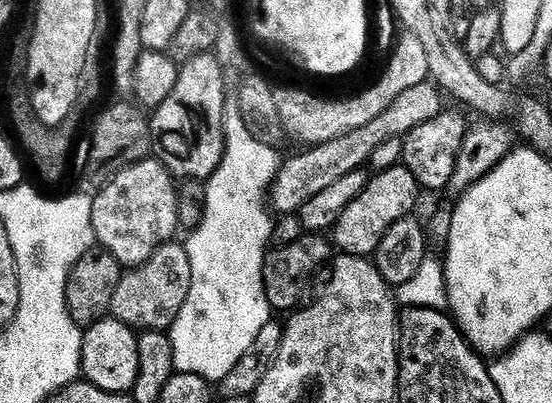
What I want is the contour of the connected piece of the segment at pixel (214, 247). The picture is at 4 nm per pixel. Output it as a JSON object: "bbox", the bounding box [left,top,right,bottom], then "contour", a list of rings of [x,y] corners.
{"bbox":[168,98,280,381],"contour":[[[227,98],[226,152],[222,164],[205,184],[206,208],[202,220],[197,228],[189,232],[190,240],[184,243],[188,261],[192,261],[192,289],[188,289],[188,301],[184,301],[180,317],[176,317],[168,332],[174,350],[175,372],[196,373],[205,379],[220,381],[232,373],[232,365],[236,365],[236,361],[240,361],[240,357],[252,349],[252,341],[256,341],[260,329],[272,321],[272,308],[266,296],[262,270],[271,246],[270,234],[274,231],[271,212],[266,204],[269,189],[274,184],[280,166],[280,158],[274,151],[277,150],[271,144],[257,139],[248,125],[244,125],[237,98]]]}

